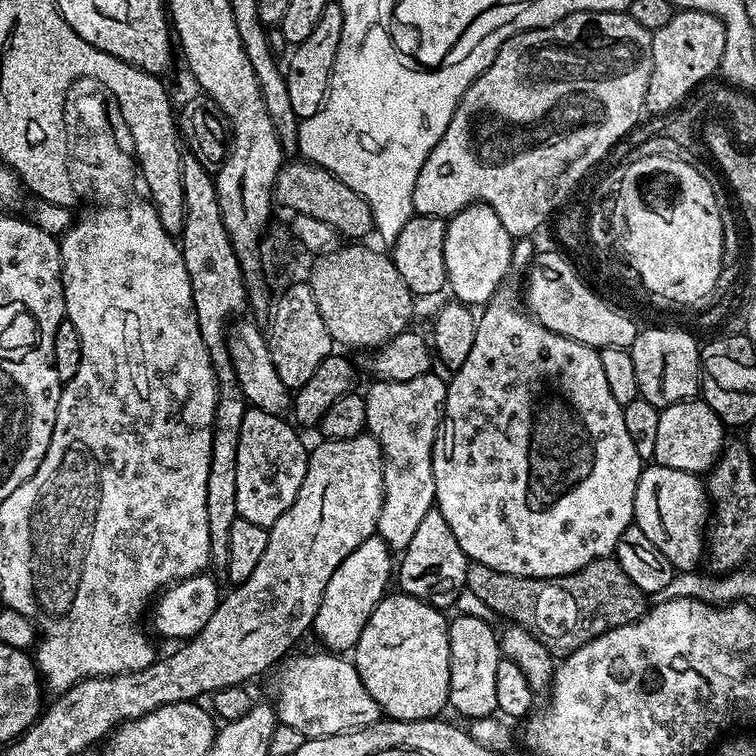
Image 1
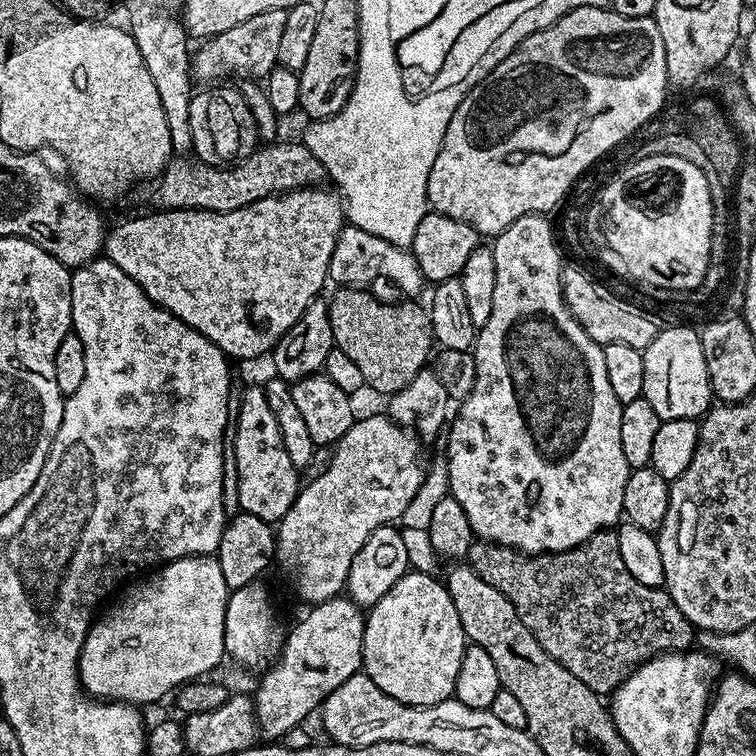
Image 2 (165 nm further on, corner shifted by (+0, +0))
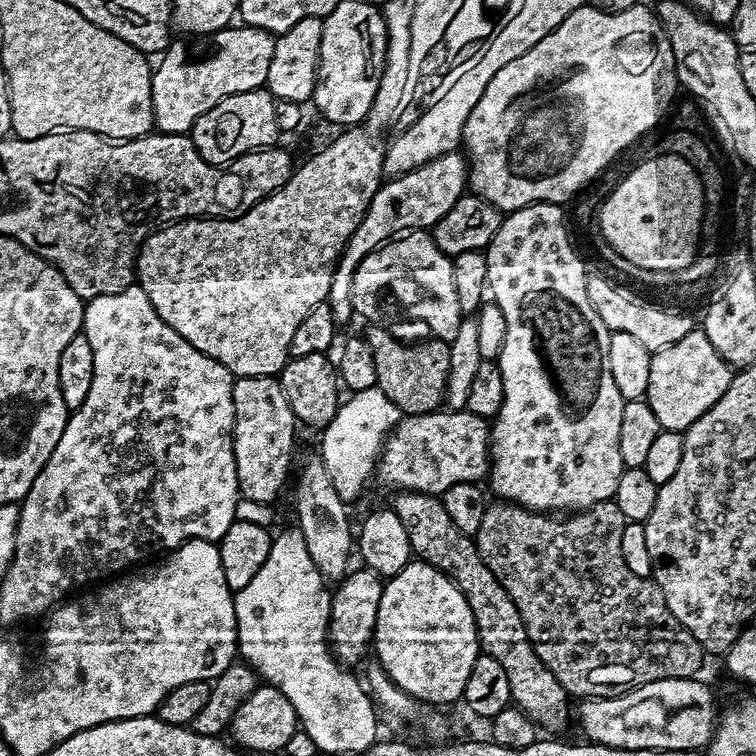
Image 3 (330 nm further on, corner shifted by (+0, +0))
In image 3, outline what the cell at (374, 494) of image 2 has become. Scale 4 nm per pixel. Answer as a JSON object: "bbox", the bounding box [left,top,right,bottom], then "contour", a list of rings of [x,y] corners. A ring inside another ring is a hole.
{"bbox":[374,410,489,494],"contour":[[[437,410],[401,419],[384,441],[374,476],[391,490],[442,494],[458,482],[483,481],[489,467],[489,421],[467,410]]]}

